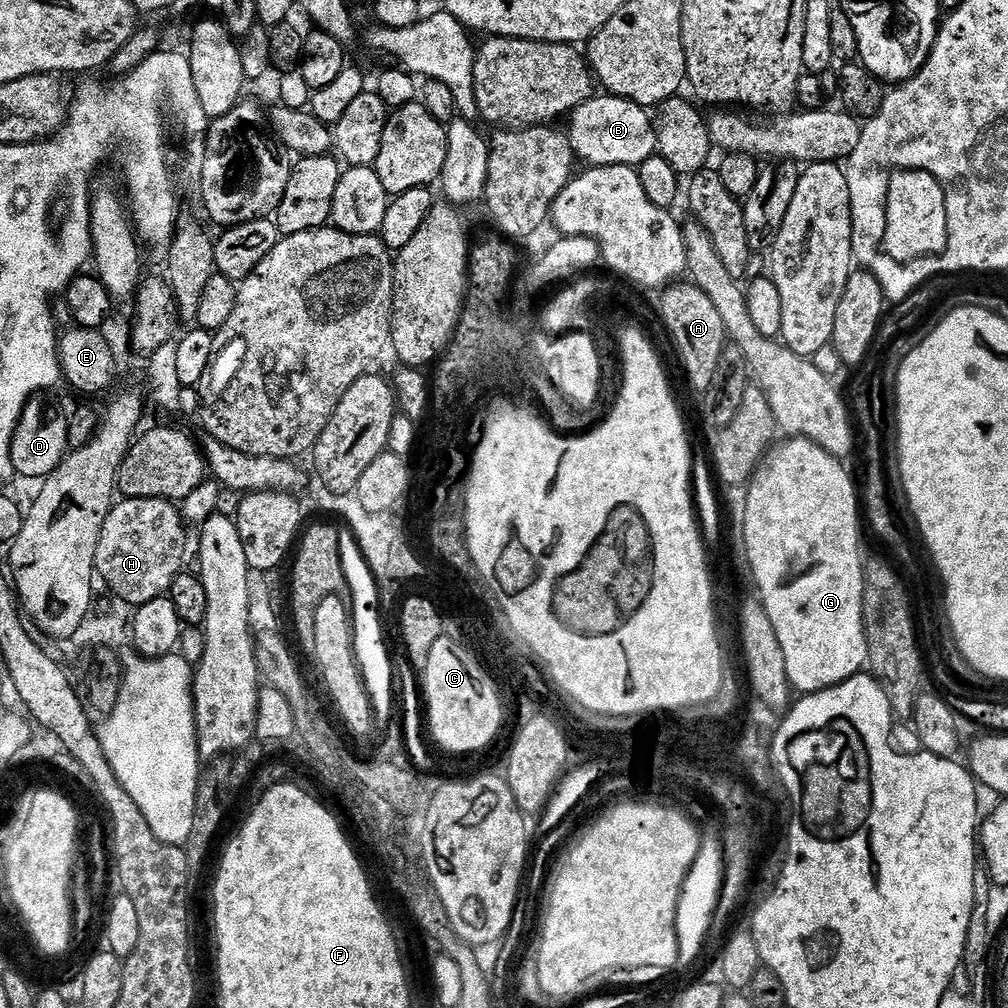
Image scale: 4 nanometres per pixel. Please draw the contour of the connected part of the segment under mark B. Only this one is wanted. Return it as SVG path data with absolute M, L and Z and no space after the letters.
M596 94L592 99L587 100L582 106L574 109L570 113L572 125L566 128L566 135L572 141L572 150L581 161L585 160L585 165L605 168L615 164L627 164L629 166L639 166L657 155L656 130L653 117L649 109L643 108L641 104L635 104L629 100L624 100L620 96L611 94Z

